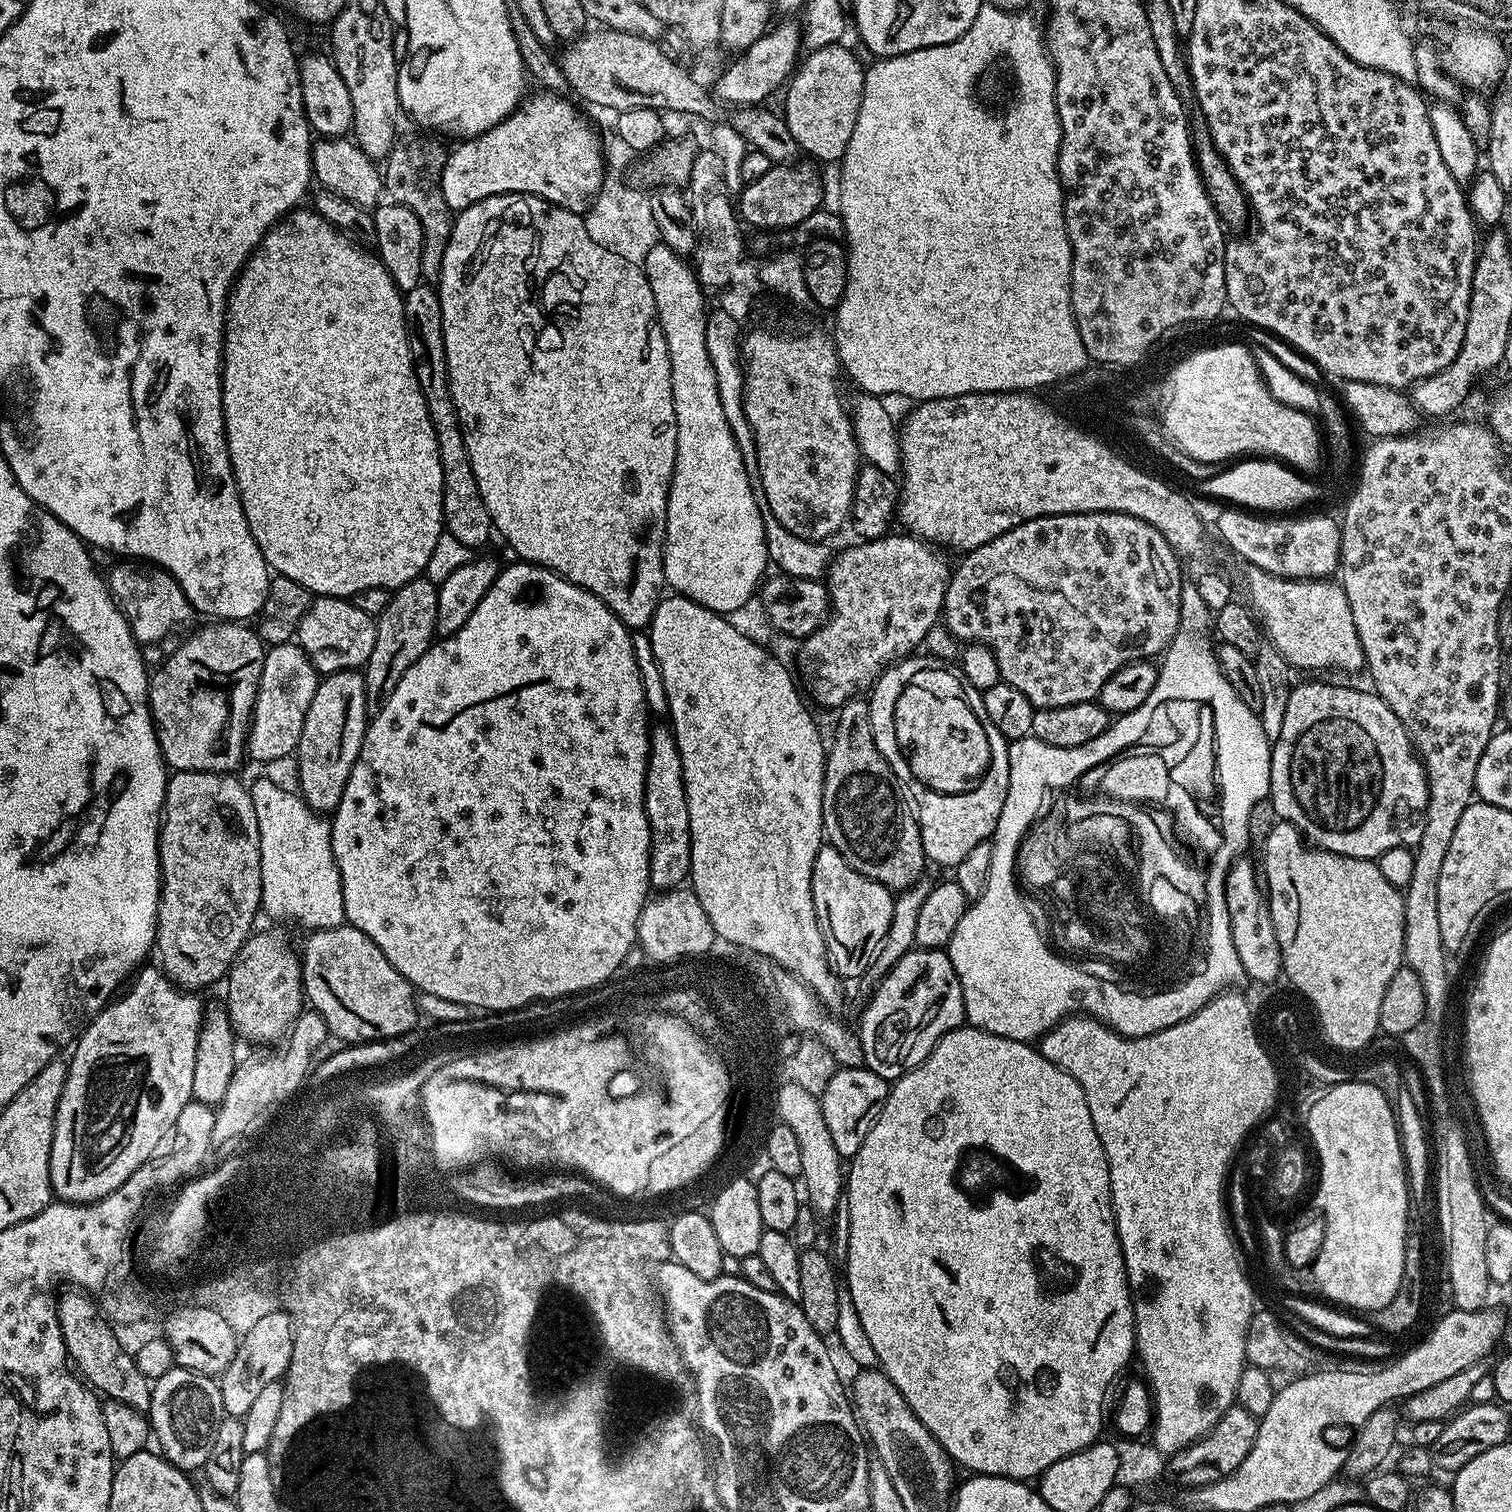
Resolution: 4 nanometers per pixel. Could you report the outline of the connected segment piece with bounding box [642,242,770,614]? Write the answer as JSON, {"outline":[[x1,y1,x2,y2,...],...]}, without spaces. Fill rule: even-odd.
{"outline":[[663,242,653,246,653,249,646,254,643,262,643,270,646,278,650,282,650,290,654,290,654,302,656,303,656,317,660,319,662,334,666,338,666,346,670,354,670,382,672,383,672,393,674,394,674,414,676,415,676,425,678,426,678,442,676,443,676,461,674,462,674,474,668,487,668,509,666,510,666,534,664,535,664,578,667,587,673,593,690,598,698,602,702,607,708,608,712,612,729,614,738,610,748,599,757,595,762,581,765,579,769,559,769,533,764,533,766,517,759,512,758,505,754,502,751,494,750,481,746,476,746,469,743,466,742,454,739,453,738,443,735,442,734,434,731,433,730,425,726,422,725,413,722,411,721,399,718,398,717,379,714,368,711,366,710,355,706,352,706,307,704,308,705,289,697,280,693,265,685,257,680,256,670,246]]}

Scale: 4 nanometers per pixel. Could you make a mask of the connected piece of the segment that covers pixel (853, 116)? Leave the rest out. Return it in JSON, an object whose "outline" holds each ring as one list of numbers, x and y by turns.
{"outline":[[843,43,809,51,793,71,784,94,782,115,800,150,822,162,842,160,861,110,865,65]]}

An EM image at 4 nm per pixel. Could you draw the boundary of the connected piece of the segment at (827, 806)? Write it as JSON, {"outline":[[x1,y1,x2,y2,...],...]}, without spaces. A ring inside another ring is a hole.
{"outline":[[865,697,847,700,837,713,836,736,825,759,823,784,823,824,829,845,836,848,854,870,864,877,901,892,921,879,926,857,921,842,920,825,892,768,873,742,869,704]]}

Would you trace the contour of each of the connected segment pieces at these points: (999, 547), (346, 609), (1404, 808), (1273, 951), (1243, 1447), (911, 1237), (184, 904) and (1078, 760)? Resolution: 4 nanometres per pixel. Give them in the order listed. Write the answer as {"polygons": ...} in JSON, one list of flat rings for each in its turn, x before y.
{"polygons":[[[1075,512,1065,516,1039,516,1033,520,1014,526,1006,534,973,548,963,557,960,565,955,565,951,573,948,589,944,595,942,623,954,633,961,642,975,642,994,654,998,662,1000,679,1003,683,1014,686,1014,690,1022,690,1026,698,1030,698,1032,707,1057,708,1058,706,1074,706,1078,702,1096,700,1102,686,1127,664,1135,664,1138,660,1156,658,1168,647,1168,643,1176,636,1180,625,1180,564,1177,553,1146,522,1134,518,1130,514,1117,512]],[[321,596,313,599,298,626,294,640,310,658,317,673,351,672,363,669,374,648,376,621,366,610,358,610,351,599]],[[1312,680,1309,684,1297,683,1290,694,1290,702,1286,704,1286,718,1282,718,1282,734,1272,744,1272,761,1270,762,1270,805,1277,812,1279,819,1285,824,1292,824,1315,847,1326,852,1337,852,1350,858,1376,860,1386,850,1395,848,1415,849,1422,838,1426,826,1426,808,1428,806,1428,776,1424,772,1424,765,1412,744,1412,738,1402,726,1402,722,1386,706,1382,697,1375,691,1359,692,1356,688,1343,688,1340,684,1323,684,1320,680]],[[1240,858,1228,870,1228,877,1222,881,1222,893,1226,898,1226,910,1230,914,1230,938,1234,942,1234,954,1238,954,1240,972,1248,975,1256,984,1272,984,1281,979,1284,963,1278,936,1274,934,1274,922,1262,887,1258,868,1250,861]],[[1230,1407,1226,1410,1226,1414,1222,1414,1220,1421,1206,1433,1203,1440,1197,1440,1181,1452,1171,1453,1166,1464,1167,1471,1170,1474,1172,1471,1173,1478,1180,1484,1188,1484,1187,1486,1218,1482,1230,1473,1236,1472,1238,1466,1242,1466,1242,1458,1250,1454,1250,1446,1254,1446,1257,1434,1257,1417,1249,1414,1245,1408]],[[961,1026,961,1027,958,1027,958,1028,956,1028,956,1029,954,1029,954,1031,953,1031,953,1032,948,1032,948,1033,946,1033,946,1034,945,1034,945,1035,944,1035,944,1037,943,1037,943,1038,942,1038,942,1039,941,1039,941,1040,940,1040,940,1041,938,1041,938,1043,937,1043,937,1044,935,1044,935,1045,934,1045,934,1046,933,1046,933,1047,932,1047,932,1052,931,1052,931,1054,930,1054,930,1055,928,1055,928,1057,926,1057,926,1058,925,1058,925,1059,924,1059,924,1060,923,1060,923,1062,922,1062,922,1063,920,1063,920,1065,919,1065,919,1066,917,1066,917,1068,913,1068,913,1069,912,1069,912,1071,910,1071,910,1072,907,1072,907,1074,906,1074,906,1075,904,1075,904,1076,901,1076,901,1077,900,1077,900,1079,899,1079,899,1080,897,1080,897,1081,895,1081,895,1083,893,1083,893,1084,892,1084,892,1085,891,1085,891,1088,890,1088,890,1091,889,1091,889,1093,888,1093,888,1101,887,1101,887,1102,886,1102,886,1103,885,1103,885,1104,884,1104,884,1109,882,1109,882,1111,881,1111,881,1112,880,1112,880,1113,879,1113,879,1114,878,1114,878,1118,877,1118,877,1119,876,1119,876,1121,875,1121,875,1122,874,1122,874,1126,873,1126,873,1127,872,1127,872,1129,871,1129,871,1130,870,1130,870,1134,866,1134,866,1142,862,1142,862,1146,861,1146,861,1147,860,1147,860,1149,859,1149,859,1150,858,1150,858,1154,857,1154,857,1155,856,1155,856,1156,853,1156,853,1157,851,1157,851,1160,850,1160,850,1163,849,1163,849,1164,852,1164,852,1165,850,1165,850,1166,849,1166,849,1165,847,1165,847,1168,846,1168,846,1203,847,1203,847,1206,848,1206,848,1213,849,1213,849,1214,850,1214,850,1242,849,1242,849,1243,848,1243,848,1255,847,1255,847,1257,846,1257,846,1263,848,1263,848,1277,846,1277,846,1283,847,1283,847,1286,848,1286,848,1289,849,1289,849,1290,850,1290,850,1298,851,1298,851,1299,852,1299,852,1301,853,1301,853,1302,854,1302,854,1310,855,1310,855,1311,856,1311,856,1313,857,1313,857,1314,858,1314,858,1318,859,1318,859,1319,860,1319,860,1321,861,1321,861,1322,862,1322,862,1330,866,1330,866,1338,870,1338,870,1346,874,1346,874,1354,875,1354,875,1355,876,1355,876,1363,877,1363,877,1365,879,1365,879,1367,880,1367,880,1368,881,1368,881,1369,882,1369,882,1371,883,1371,883,1372,884,1372,884,1373,886,1373,886,1374,887,1374,887,1376,888,1376,888,1377,889,1377,889,1378,890,1378,890,1382,894,1382,894,1386,898,1386,898,1390,899,1390,899,1391,900,1391,900,1393,901,1393,901,1394,902,1394,902,1398,906,1398,906,1402,907,1402,907,1403,908,1403,908,1405,909,1405,909,1406,910,1406,910,1410,914,1410,914,1414,915,1414,915,1415,916,1415,916,1417,918,1417,918,1418,919,1418,919,1420,920,1420,920,1421,921,1421,921,1422,922,1422,922,1426,926,1426,926,1430,930,1430,930,1434,934,1434,934,1438,935,1438,935,1439,936,1439,936,1440,937,1440,937,1441,938,1441,938,1442,939,1442,939,1444,940,1444,940,1445,942,1445,942,1447,943,1447,943,1448,944,1448,944,1449,945,1449,945,1450,946,1450,946,1454,947,1454,947,1455,948,1455,948,1456,949,1456,949,1457,950,1457,950,1459,952,1459,952,1461,954,1461,954,1462,955,1462,955,1463,956,1463,956,1464,957,1464,957,1465,959,1465,959,1467,960,1467,960,1468,961,1468,961,1469,964,1469,964,1468,969,1468,969,1469,968,1469,968,1470,967,1470,967,1471,968,1471,968,1472,969,1472,969,1473,972,1473,972,1474,979,1474,979,1475,981,1475,981,1476,1009,1476,1009,1477,1010,1477,1010,1478,1011,1478,1011,1480,1019,1480,1019,1481,1021,1481,1021,1482,1032,1482,1032,1481,1035,1481,1035,1480,1036,1480,1036,1479,1037,1479,1037,1478,1039,1478,1039,1477,1041,1477,1041,1476,1043,1476,1043,1475,1044,1475,1044,1471,1045,1471,1045,1470,1047,1470,1047,1468,1049,1468,1049,1467,1050,1467,1050,1465,1051,1465,1051,1464,1053,1464,1053,1463,1054,1463,1054,1462,1058,1462,1058,1461,1059,1461,1059,1460,1061,1460,1061,1459,1062,1459,1062,1458,1066,1458,1066,1457,1067,1457,1067,1456,1069,1456,1069,1455,1070,1455,1070,1454,1074,1454,1074,1453,1075,1453,1075,1452,1077,1452,1077,1451,1078,1451,1078,1450,1082,1450,1082,1449,1083,1449,1083,1448,1088,1448,1088,1447,1090,1447,1090,1446,1091,1446,1091,1445,1092,1445,1092,1444,1094,1444,1094,1443,1097,1443,1097,1441,1099,1441,1099,1440,1100,1440,1100,1439,1101,1439,1101,1436,1100,1436,1100,1427,1102,1427,1102,1426,1103,1426,1103,1424,1104,1424,1104,1395,1106,1395,1106,1394,1107,1394,1107,1392,1108,1392,1108,1387,1110,1387,1110,1386,1111,1386,1111,1384,1112,1384,1112,1379,1114,1379,1114,1378,1115,1378,1115,1376,1116,1376,1116,1375,1118,1375,1118,1374,1119,1374,1119,1372,1120,1372,1120,1371,1122,1371,1122,1370,1123,1370,1123,1368,1124,1368,1124,1367,1126,1367,1126,1366,1127,1366,1127,1364,1128,1364,1128,1359,1130,1359,1130,1358,1131,1358,1131,1356,1132,1356,1132,1359,1133,1359,1133,1356,1134,1356,1134,1349,1135,1349,1135,1346,1136,1346,1136,1327,1135,1327,1135,1326,1134,1326,1134,1310,1133,1310,1133,1309,1132,1309,1132,1291,1130,1291,1130,1290,1129,1290,1129,1288,1128,1288,1128,1279,1127,1279,1127,1278,1126,1278,1126,1270,1125,1270,1125,1269,1124,1269,1124,1259,1123,1259,1123,1258,1122,1258,1122,1250,1121,1250,1121,1249,1120,1249,1120,1243,1119,1243,1119,1242,1118,1242,1118,1234,1117,1234,1117,1233,1116,1233,1116,1223,1115,1223,1115,1222,1114,1222,1114,1214,1113,1214,1113,1213,1112,1213,1112,1191,1111,1191,1111,1190,1110,1190,1110,1170,1109,1170,1109,1169,1108,1169,1108,1163,1107,1163,1107,1162,1106,1162,1106,1154,1105,1154,1105,1153,1104,1153,1104,1151,1103,1151,1103,1150,1102,1150,1102,1142,1101,1142,1101,1141,1100,1141,1100,1139,1099,1139,1099,1138,1098,1138,1098,1130,1094,1130,1094,1118,1090,1118,1090,1106,1086,1106,1086,1094,1082,1094,1082,1086,1078,1086,1078,1082,1077,1082,1077,1081,1076,1081,1076,1080,1075,1080,1075,1079,1074,1079,1074,1078,1070,1078,1070,1074,1066,1074,1066,1073,1065,1073,1065,1072,1064,1072,1064,1071,1062,1071,1062,1069,1060,1069,1060,1068,1059,1068,1059,1067,1058,1067,1058,1066,1054,1066,1054,1062,1050,1062,1050,1061,1049,1061,1049,1060,1047,1060,1047,1059,1046,1059,1046,1057,1045,1057,1045,1056,1043,1056,1043,1054,1041,1054,1041,1053,1040,1053,1040,1051,1039,1051,1039,1050,1037,1050,1037,1049,1036,1049,1036,1048,1035,1048,1035,1047,1033,1047,1033,1045,1032,1045,1032,1044,1031,1044,1031,1043,1028,1043,1028,1042,1025,1042,1025,1041,1022,1041,1022,1040,1011,1040,1011,1039,1010,1039,1010,1038,1002,1038,1002,1037,1001,1037,1001,1036,995,1036,995,1035,994,1035,994,1034,990,1034,990,1033,989,1033,989,1032,983,1032,983,1030,982,1030,982,1029,981,1029,981,1028,973,1028,973,1027,971,1027,971,1026]],[[173,771,168,777,166,786,166,798,164,799,164,811,160,814,160,905,158,906,158,918,156,919,155,955,160,955,159,967,172,979,177,988,183,988,186,992,199,993,200,988,208,988,225,979,237,954,253,935,252,923,256,920,256,911,261,911,262,905,262,854,260,853,260,839,258,838,258,814,254,814,254,802,252,793,239,780,239,775,227,772,178,772]],[[1034,735,1024,736,1018,742,1009,743,1010,782,1006,790,1006,802,1002,806,1002,814,998,818,998,826,994,834,1054,836,1054,830,1034,826,1034,812,1036,808,1040,808,1040,792,1044,792,1048,784,1052,784,1052,788,1056,788,1056,784,1065,784,1068,788,1068,780,1072,780,1072,776,1083,781,1091,768,1099,769,1120,755,1119,750,1112,750,1110,746,1108,748,1100,746,1100,752,1096,752,1095,742,1086,742,1086,746,1077,748,1050,746]]]}

